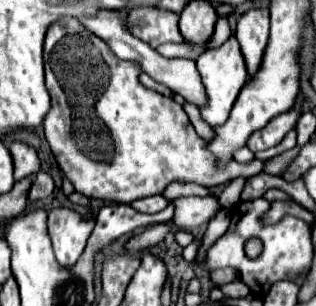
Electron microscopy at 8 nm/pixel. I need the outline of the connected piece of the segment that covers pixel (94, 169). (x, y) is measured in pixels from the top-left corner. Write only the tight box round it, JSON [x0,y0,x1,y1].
[44,16,266,204]

